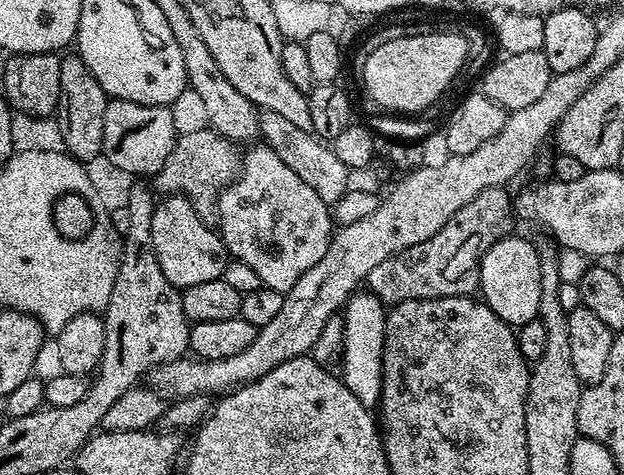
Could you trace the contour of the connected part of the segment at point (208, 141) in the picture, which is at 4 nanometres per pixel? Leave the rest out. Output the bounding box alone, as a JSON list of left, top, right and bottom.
[153,129,239,224]

